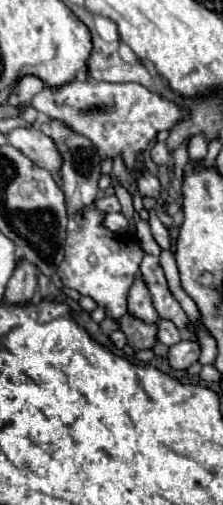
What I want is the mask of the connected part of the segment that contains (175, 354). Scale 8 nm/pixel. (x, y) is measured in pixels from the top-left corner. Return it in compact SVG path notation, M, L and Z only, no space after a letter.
M181 340L179 344L171 346L169 350L169 364L175 370L187 370L193 362L197 362L201 348L193 340Z

